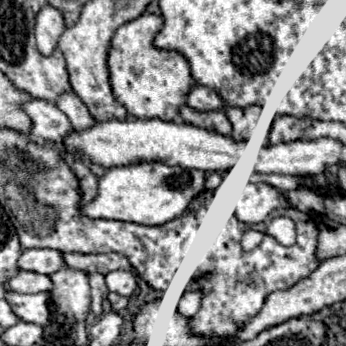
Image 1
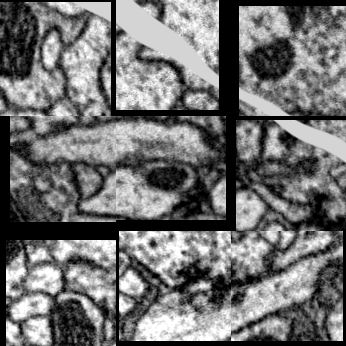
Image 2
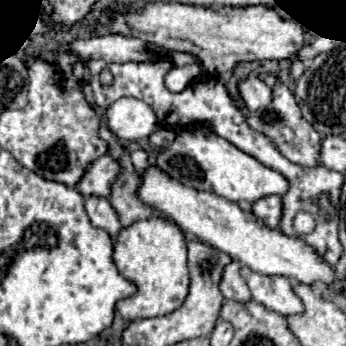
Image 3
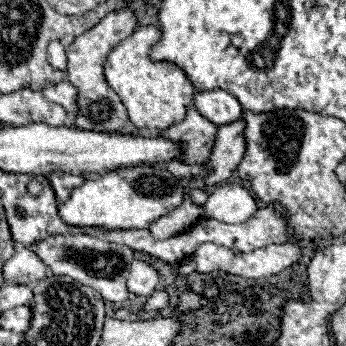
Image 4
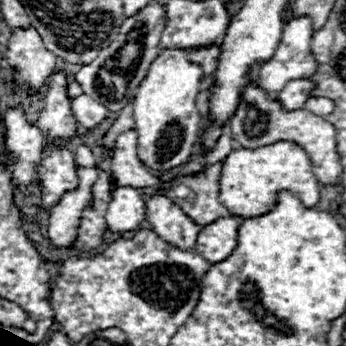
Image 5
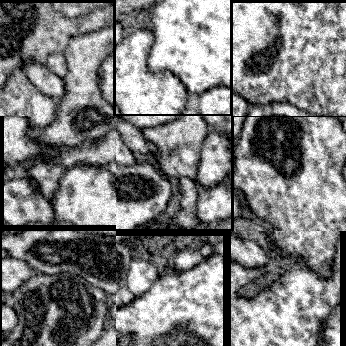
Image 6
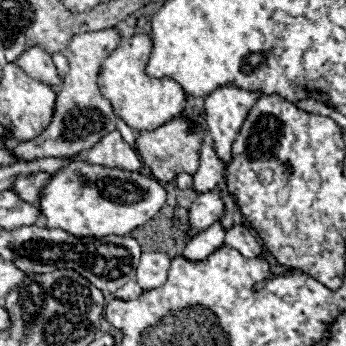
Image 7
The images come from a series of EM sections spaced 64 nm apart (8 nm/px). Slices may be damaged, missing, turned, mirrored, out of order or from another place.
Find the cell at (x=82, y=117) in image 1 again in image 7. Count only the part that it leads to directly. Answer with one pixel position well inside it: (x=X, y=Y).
(x=37, y=64)

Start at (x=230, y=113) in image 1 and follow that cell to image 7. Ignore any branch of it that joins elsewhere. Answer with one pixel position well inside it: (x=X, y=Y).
(x=211, y=175)

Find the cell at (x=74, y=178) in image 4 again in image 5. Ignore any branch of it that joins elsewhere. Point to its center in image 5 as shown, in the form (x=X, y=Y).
(x=208, y=57)

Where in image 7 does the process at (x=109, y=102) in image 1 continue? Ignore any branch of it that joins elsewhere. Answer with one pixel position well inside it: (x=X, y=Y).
(x=82, y=116)

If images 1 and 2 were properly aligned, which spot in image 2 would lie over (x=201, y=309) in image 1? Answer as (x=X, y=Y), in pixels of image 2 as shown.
(x=195, y=305)

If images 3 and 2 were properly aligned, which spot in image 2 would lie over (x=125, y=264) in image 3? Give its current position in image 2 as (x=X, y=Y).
(x=158, y=73)

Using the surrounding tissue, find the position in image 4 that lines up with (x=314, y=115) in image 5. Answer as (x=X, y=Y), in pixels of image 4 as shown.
(x=69, y=62)

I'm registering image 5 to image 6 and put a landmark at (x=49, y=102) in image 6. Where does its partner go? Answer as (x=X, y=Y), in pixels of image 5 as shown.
(x=285, y=86)

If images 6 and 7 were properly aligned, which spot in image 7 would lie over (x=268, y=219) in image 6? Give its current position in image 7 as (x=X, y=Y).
(x=266, y=218)

